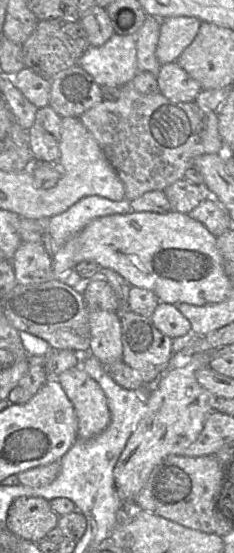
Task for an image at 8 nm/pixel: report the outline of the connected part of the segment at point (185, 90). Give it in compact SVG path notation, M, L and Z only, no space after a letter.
M176 61L161 65L157 82L158 92L173 102L193 102L202 90L199 82Z

